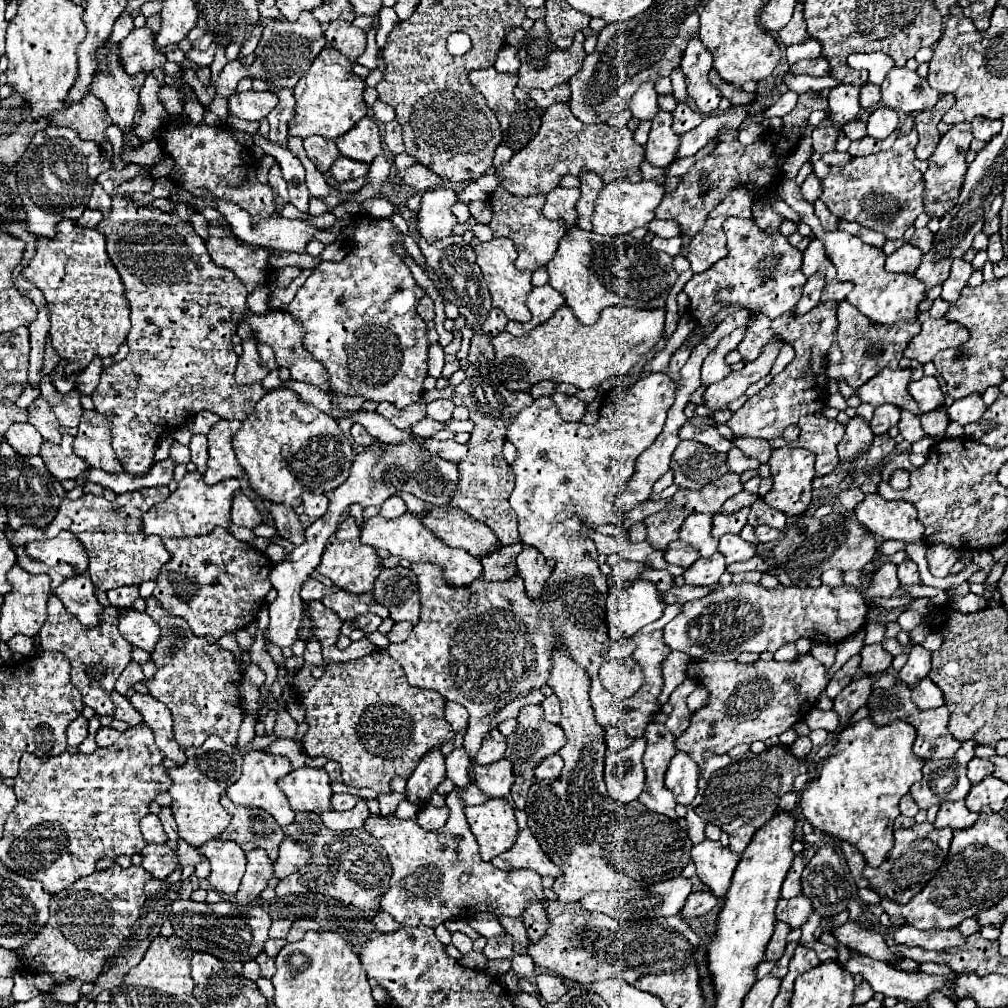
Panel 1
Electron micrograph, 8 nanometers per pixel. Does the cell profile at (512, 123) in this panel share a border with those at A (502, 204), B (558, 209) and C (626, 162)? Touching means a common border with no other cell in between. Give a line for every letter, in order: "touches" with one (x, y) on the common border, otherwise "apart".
A: apart
B: apart
C: touches (534, 136)

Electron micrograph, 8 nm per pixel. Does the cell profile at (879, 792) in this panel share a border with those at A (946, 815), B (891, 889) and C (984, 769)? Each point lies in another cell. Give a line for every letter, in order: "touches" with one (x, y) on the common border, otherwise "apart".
A: apart
B: touches (886, 855)
C: apart

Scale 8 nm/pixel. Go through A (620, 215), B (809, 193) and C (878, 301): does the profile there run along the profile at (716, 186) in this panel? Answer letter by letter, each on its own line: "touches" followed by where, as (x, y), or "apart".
A: touches (659, 204)
B: apart
C: touches (778, 186)

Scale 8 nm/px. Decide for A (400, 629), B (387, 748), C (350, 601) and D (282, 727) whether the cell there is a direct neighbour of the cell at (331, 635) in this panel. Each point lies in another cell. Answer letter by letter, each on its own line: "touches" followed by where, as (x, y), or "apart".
A: apart
B: touches (318, 642)
C: touches (333, 611)
D: apart

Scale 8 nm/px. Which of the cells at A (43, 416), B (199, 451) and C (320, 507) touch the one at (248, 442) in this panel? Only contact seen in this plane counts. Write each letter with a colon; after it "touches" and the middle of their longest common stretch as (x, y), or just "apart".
A: apart
B: apart
C: touches (311, 491)

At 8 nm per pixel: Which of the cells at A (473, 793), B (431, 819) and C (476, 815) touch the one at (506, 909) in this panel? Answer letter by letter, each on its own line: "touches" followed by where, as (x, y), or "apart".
A: touches (461, 798)
B: touches (431, 830)
C: touches (474, 836)

